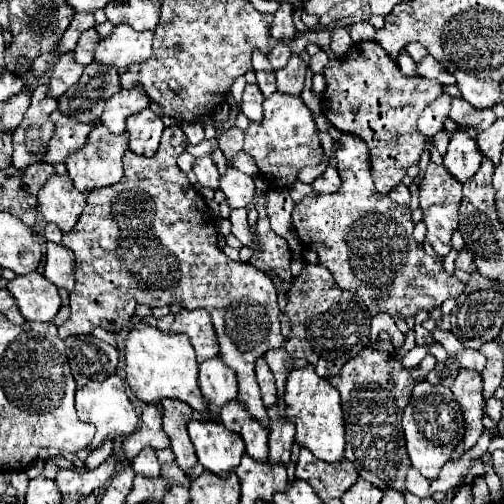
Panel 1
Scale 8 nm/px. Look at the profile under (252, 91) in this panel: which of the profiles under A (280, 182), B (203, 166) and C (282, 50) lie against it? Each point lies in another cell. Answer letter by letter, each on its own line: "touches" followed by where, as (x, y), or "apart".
A: touches (262, 112)
B: apart
C: apart

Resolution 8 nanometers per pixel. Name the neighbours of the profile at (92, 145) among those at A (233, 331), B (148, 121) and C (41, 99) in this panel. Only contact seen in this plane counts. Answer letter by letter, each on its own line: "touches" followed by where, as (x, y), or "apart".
A: touches (119, 180)
B: touches (129, 139)
C: apart

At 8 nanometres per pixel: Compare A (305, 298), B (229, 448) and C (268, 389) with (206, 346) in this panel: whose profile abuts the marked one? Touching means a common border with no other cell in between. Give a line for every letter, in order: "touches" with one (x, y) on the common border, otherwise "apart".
A: apart
B: apart
C: apart

